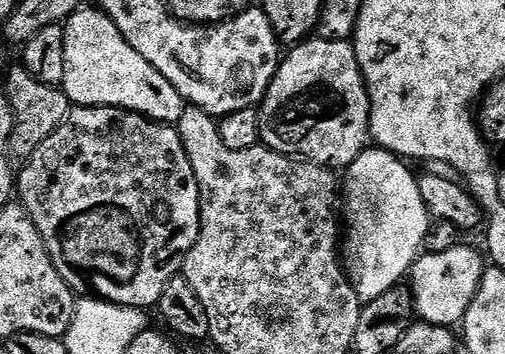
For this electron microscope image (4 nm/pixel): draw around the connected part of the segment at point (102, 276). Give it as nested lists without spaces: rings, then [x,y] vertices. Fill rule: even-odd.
[[[74,107],[69,117],[58,126],[56,133],[52,133],[52,137],[48,137],[48,141],[44,141],[44,145],[40,145],[40,149],[36,149],[36,153],[25,160],[23,167],[26,168],[19,170],[16,175],[17,198],[42,234],[52,265],[56,265],[60,277],[64,277],[71,291],[82,297],[97,297],[108,303],[119,303],[121,307],[157,308],[164,289],[168,289],[168,281],[179,278],[182,263],[188,257],[192,245],[196,245],[202,224],[198,178],[192,169],[192,161],[188,161],[188,153],[178,135],[177,126],[156,123],[144,115],[126,111],[123,107]]]

